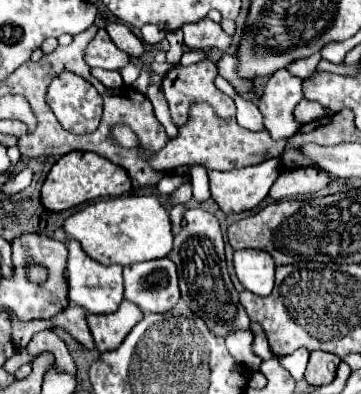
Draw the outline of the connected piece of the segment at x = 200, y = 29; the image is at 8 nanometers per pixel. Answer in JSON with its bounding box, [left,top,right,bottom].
[183,18,231,52]

